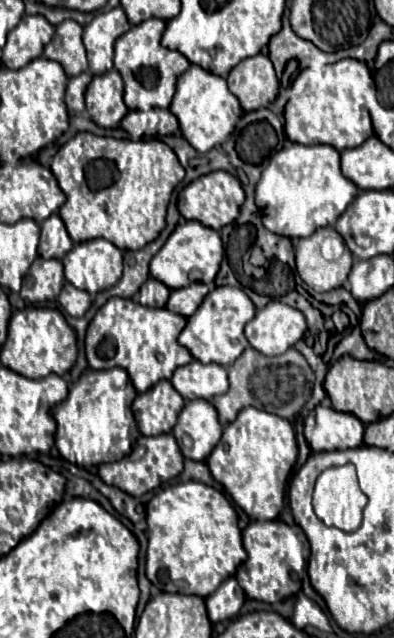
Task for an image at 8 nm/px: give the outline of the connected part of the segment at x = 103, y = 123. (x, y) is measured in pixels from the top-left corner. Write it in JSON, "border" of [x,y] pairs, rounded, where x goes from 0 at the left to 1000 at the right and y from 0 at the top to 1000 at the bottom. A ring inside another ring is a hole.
{"border":[[[297,110],[236,119],[216,144],[221,179],[256,201],[297,201],[307,185],[327,176],[312,160],[312,125]]]}

